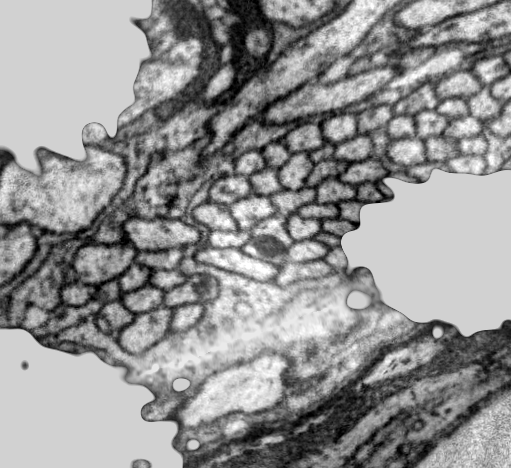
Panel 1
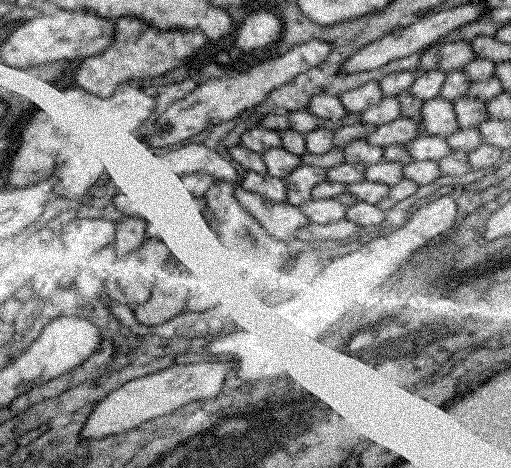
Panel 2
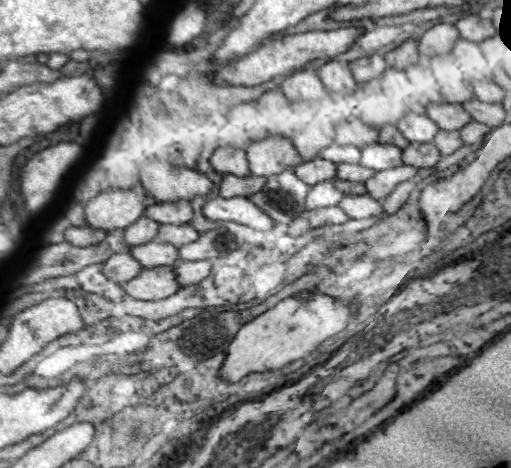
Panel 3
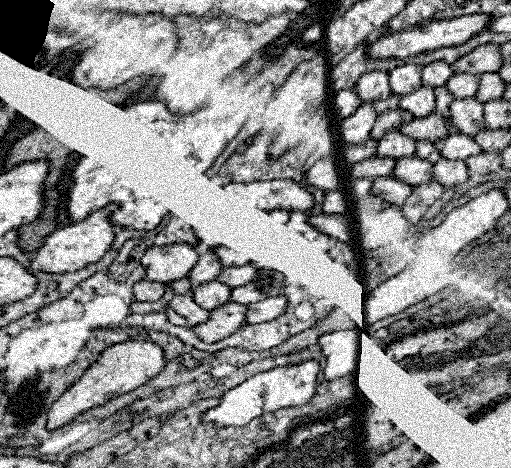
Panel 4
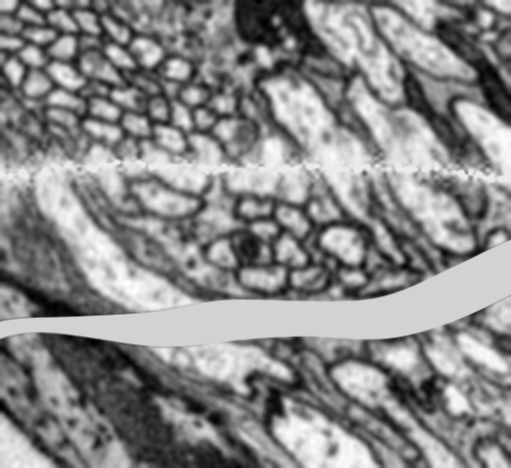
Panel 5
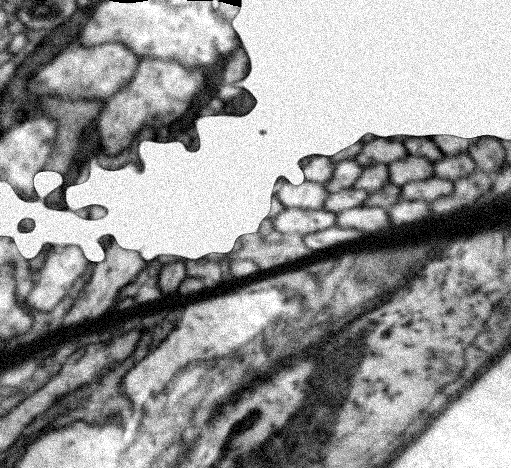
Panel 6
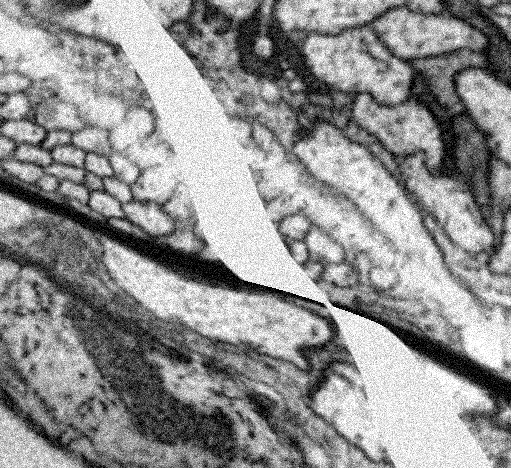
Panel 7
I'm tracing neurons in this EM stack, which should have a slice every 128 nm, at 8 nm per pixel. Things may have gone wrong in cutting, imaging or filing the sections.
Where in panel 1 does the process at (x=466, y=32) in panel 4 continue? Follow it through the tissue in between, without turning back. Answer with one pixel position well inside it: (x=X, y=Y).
(x=313, y=98)

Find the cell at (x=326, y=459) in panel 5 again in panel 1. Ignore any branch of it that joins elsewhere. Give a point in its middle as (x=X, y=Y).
(x=251, y=389)

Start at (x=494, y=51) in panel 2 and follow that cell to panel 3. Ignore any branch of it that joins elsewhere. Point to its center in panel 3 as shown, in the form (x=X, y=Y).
(x=441, y=38)

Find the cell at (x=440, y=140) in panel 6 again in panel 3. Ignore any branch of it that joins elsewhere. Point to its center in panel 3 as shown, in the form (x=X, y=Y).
(x=415, y=129)

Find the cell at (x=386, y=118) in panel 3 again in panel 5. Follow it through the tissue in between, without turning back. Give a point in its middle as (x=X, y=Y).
(x=94, y=65)

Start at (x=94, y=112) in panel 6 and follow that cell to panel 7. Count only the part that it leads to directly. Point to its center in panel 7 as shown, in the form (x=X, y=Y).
(x=441, y=71)

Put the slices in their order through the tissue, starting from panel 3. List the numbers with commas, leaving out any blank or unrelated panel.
3, 1, 4, 2, 5, 7, 6

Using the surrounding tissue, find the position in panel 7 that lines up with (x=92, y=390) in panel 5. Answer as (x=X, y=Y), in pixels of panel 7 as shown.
(x=92, y=356)

